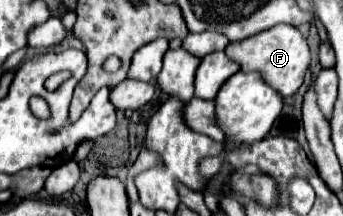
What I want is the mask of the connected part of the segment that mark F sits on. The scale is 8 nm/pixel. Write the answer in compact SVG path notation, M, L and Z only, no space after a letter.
M278 25L272 29L266 29L264 33L258 33L256 37L248 37L248 41L230 43L224 53L240 65L240 71L258 71L264 81L276 89L282 97L294 95L306 75L306 69L310 65L310 49L302 33L292 25Z

